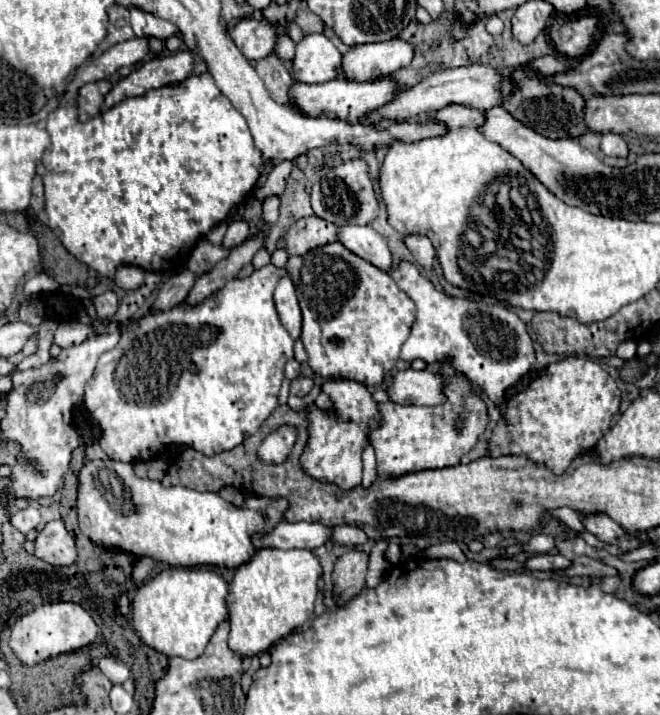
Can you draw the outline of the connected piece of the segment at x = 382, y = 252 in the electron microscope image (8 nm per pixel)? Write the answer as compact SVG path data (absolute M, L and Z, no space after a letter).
M338 226L338 242L352 250L352 254L368 260L380 270L390 272L392 256L386 240L370 226Z

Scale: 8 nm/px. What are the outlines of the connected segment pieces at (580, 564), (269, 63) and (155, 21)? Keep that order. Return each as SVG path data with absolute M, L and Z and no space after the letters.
M580 556L572 562L572 568L560 572L564 576L586 576L586 578L604 578L604 576L620 576L620 572L600 560L592 560L588 556Z
M270 54L266 58L262 58L260 62L256 62L256 72L258 76L264 80L270 96L278 102L278 104L286 104L288 102L288 88L292 86L292 78L288 74L288 68L282 64L282 60L276 54Z
M146 14L146 28L144 28L144 34L146 36L154 36L154 38L160 38L160 40L166 40L170 36L176 36L180 34L180 30L168 22L168 20L162 20L154 14Z

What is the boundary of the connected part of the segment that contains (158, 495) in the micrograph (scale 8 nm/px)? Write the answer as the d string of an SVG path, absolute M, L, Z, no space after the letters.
M90 460L82 466L78 474L78 524L82 534L86 534L94 544L102 548L116 548L120 552L132 552L136 556L152 556L154 560L166 562L170 566L198 566L212 564L224 568L236 568L250 560L254 546L250 536L254 532L272 530L288 508L286 500L268 500L246 496L246 504L236 508L234 504L222 500L214 492L196 492L184 486L162 486L150 478L138 478L132 470L132 464L114 462L114 460Z

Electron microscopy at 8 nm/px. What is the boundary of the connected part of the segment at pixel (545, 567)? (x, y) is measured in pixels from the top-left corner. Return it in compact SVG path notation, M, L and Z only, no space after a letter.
M536 554L524 560L526 570L542 570L542 572L552 572L558 568L570 566L570 560L566 560L560 554Z

